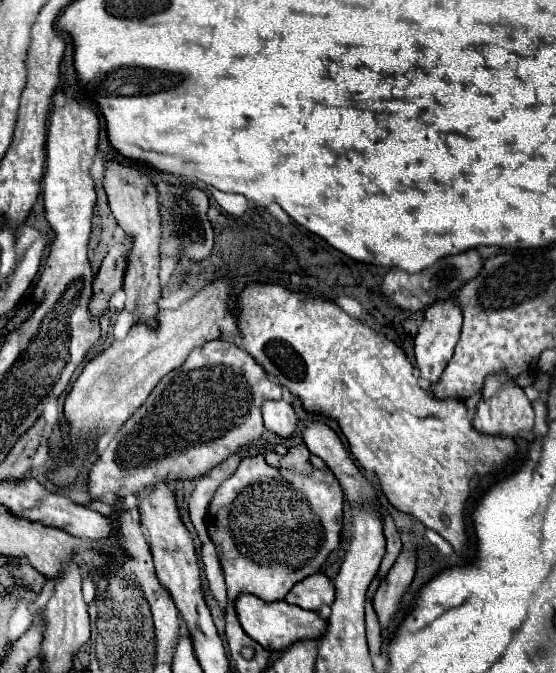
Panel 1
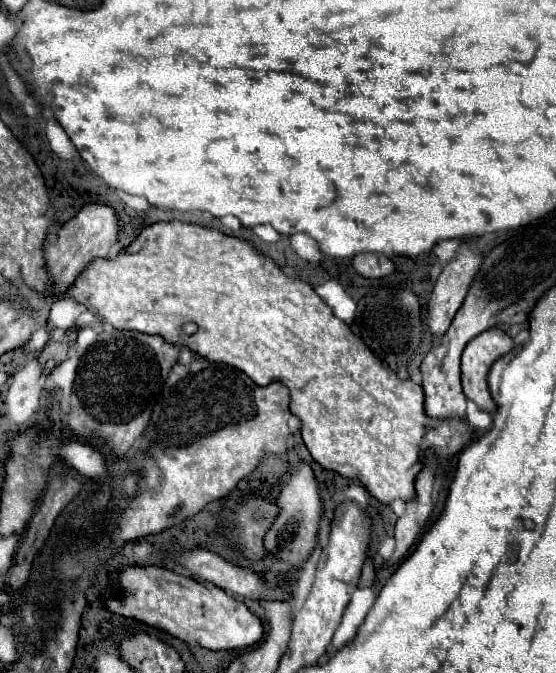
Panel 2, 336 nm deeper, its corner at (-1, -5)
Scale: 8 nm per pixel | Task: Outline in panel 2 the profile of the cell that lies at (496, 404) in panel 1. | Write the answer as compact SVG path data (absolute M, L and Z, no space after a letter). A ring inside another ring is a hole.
M488 329L474 337L462 353L462 377L464 395L474 401L482 411L496 411L488 387L488 373L496 359L504 357L514 349L514 341L500 329Z

